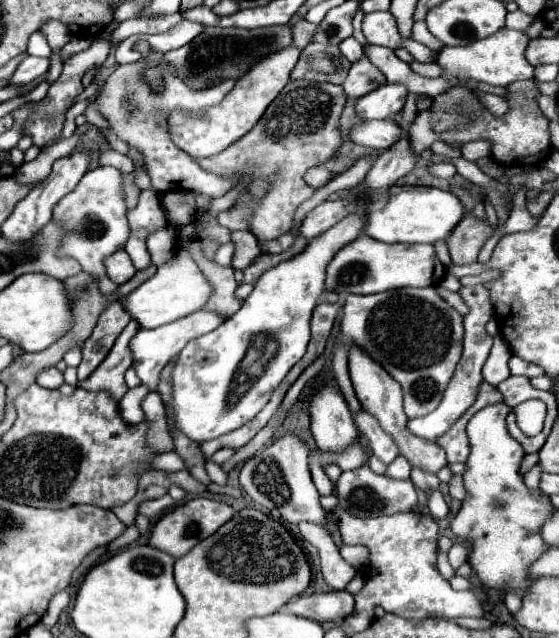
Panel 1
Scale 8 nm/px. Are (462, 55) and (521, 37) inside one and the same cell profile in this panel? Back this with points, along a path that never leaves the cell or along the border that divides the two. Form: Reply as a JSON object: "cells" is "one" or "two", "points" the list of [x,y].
{"cells":"one","points":[[490,64]]}

